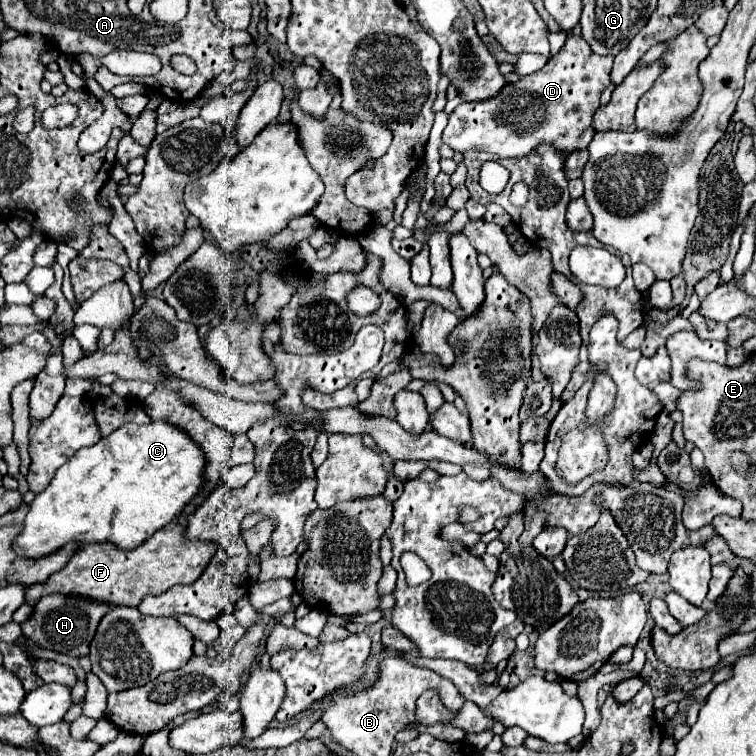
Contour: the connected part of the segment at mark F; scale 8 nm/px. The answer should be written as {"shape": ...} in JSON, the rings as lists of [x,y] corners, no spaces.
{"shape":[[[170,523],[130,553],[118,553],[118,549],[102,549],[102,545],[86,545],[78,549],[64,569],[50,575],[46,585],[28,587],[24,601],[28,605],[36,605],[44,595],[62,593],[96,603],[108,603],[110,607],[136,607],[148,593],[160,595],[174,585],[194,583],[208,565],[210,555],[214,555],[214,545],[210,545],[208,541],[188,541],[184,537],[184,527],[178,523]]]}

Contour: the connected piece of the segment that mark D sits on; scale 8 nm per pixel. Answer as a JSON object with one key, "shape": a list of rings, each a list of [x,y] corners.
{"shape":[[[570,33],[566,45],[560,49],[558,55],[550,57],[544,69],[522,77],[518,83],[508,83],[498,97],[490,101],[472,101],[462,103],[450,113],[448,125],[442,133],[442,141],[450,145],[454,151],[486,151],[494,153],[498,157],[522,157],[530,153],[540,143],[550,143],[562,153],[572,153],[578,149],[586,149],[594,137],[592,117],[600,107],[600,95],[610,85],[610,69],[612,69],[612,55],[596,55],[590,45],[582,39]]]}

